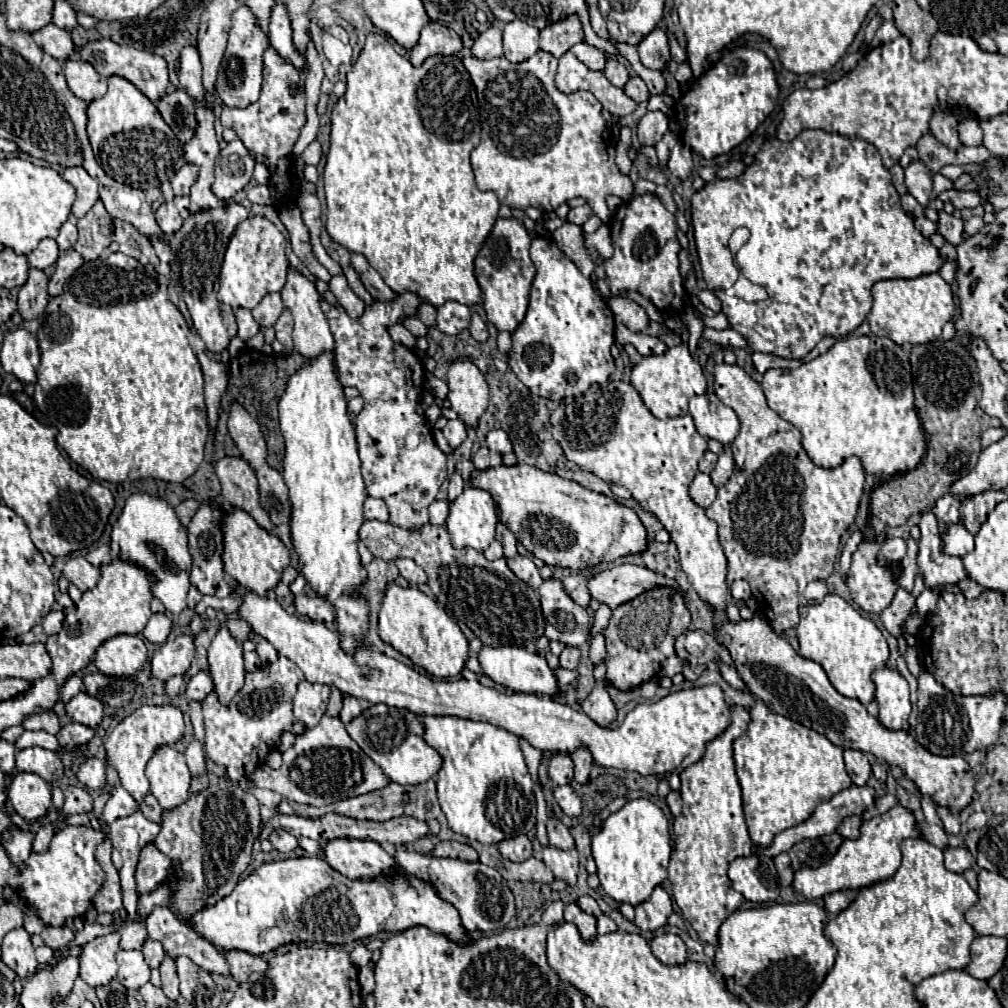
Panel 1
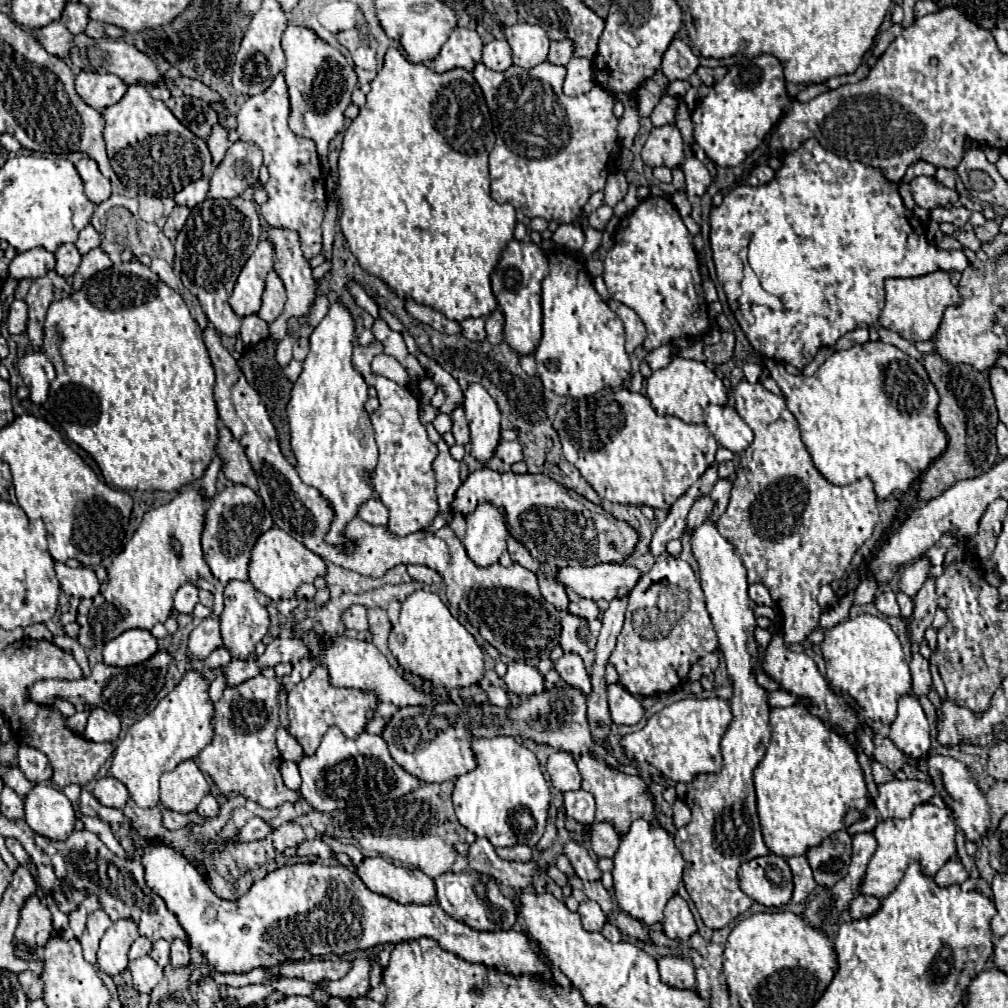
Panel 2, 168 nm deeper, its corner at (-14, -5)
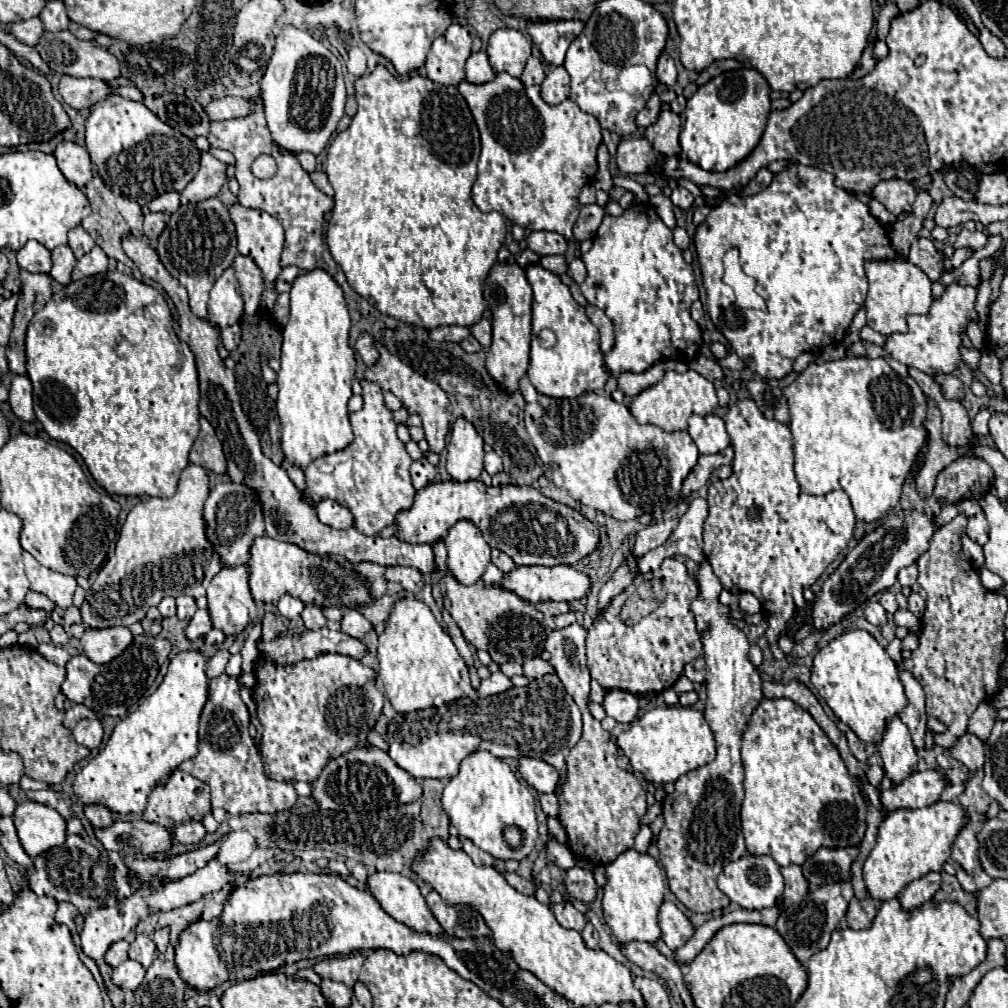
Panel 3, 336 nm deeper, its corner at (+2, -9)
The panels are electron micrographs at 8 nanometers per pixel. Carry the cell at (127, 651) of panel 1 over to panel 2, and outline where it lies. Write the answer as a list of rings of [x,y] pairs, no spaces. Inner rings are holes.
[[[126,630],[114,640],[104,644],[104,662],[108,666],[124,668],[128,664],[140,664],[140,660],[148,660],[152,652],[158,650],[156,638],[148,630]]]

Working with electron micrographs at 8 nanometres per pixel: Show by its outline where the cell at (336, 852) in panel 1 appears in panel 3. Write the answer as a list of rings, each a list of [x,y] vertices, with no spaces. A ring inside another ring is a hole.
[[[370,872],[366,888],[394,920],[418,932],[444,934],[414,880],[394,872]]]

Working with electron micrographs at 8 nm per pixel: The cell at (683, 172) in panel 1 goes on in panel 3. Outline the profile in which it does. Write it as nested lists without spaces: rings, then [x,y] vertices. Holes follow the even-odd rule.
[[[676,186],[674,190],[672,190],[672,202],[674,202],[674,206],[678,206],[678,208],[682,208],[682,210],[688,210],[690,206],[692,206],[692,202],[694,202],[694,196],[686,190],[686,188],[682,188],[682,186]]]

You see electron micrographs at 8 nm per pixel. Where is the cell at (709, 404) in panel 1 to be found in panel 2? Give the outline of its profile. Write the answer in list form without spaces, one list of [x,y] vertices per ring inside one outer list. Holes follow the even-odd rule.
[[[708,404],[704,416],[706,416],[706,426],[716,438],[718,446],[724,446],[736,454],[740,454],[750,446],[754,434],[732,406]]]

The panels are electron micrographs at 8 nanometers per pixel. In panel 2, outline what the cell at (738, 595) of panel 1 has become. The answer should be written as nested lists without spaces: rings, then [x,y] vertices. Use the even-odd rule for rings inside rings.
[[[752,584],[748,588],[749,598],[756,604],[766,604],[766,606],[772,606],[772,598],[768,594],[768,590],[762,586],[762,584]]]

